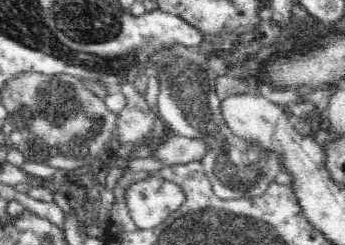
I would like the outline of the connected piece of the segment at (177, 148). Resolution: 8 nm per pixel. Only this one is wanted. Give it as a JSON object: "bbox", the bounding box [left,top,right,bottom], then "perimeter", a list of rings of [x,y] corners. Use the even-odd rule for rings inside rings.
{"bbox":[150,134,209,166],"perimeter":[[[171,134],[153,148],[150,156],[162,161],[165,166],[173,166],[199,162],[207,152],[209,152],[207,141]]]}

